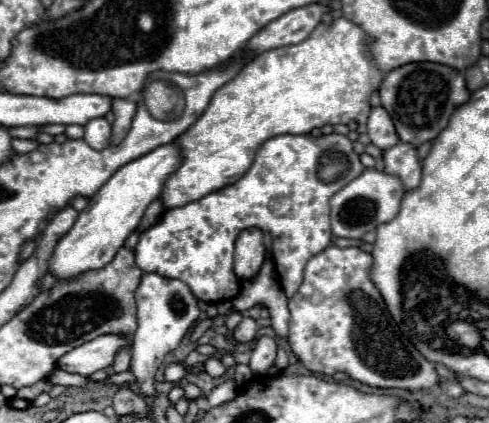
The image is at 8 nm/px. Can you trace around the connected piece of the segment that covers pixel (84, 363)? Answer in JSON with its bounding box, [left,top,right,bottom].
[56,335,130,375]

